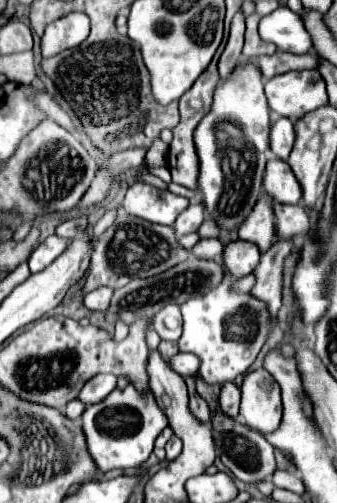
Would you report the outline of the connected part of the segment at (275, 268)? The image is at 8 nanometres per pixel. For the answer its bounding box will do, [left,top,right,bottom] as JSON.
[250,240,294,312]

